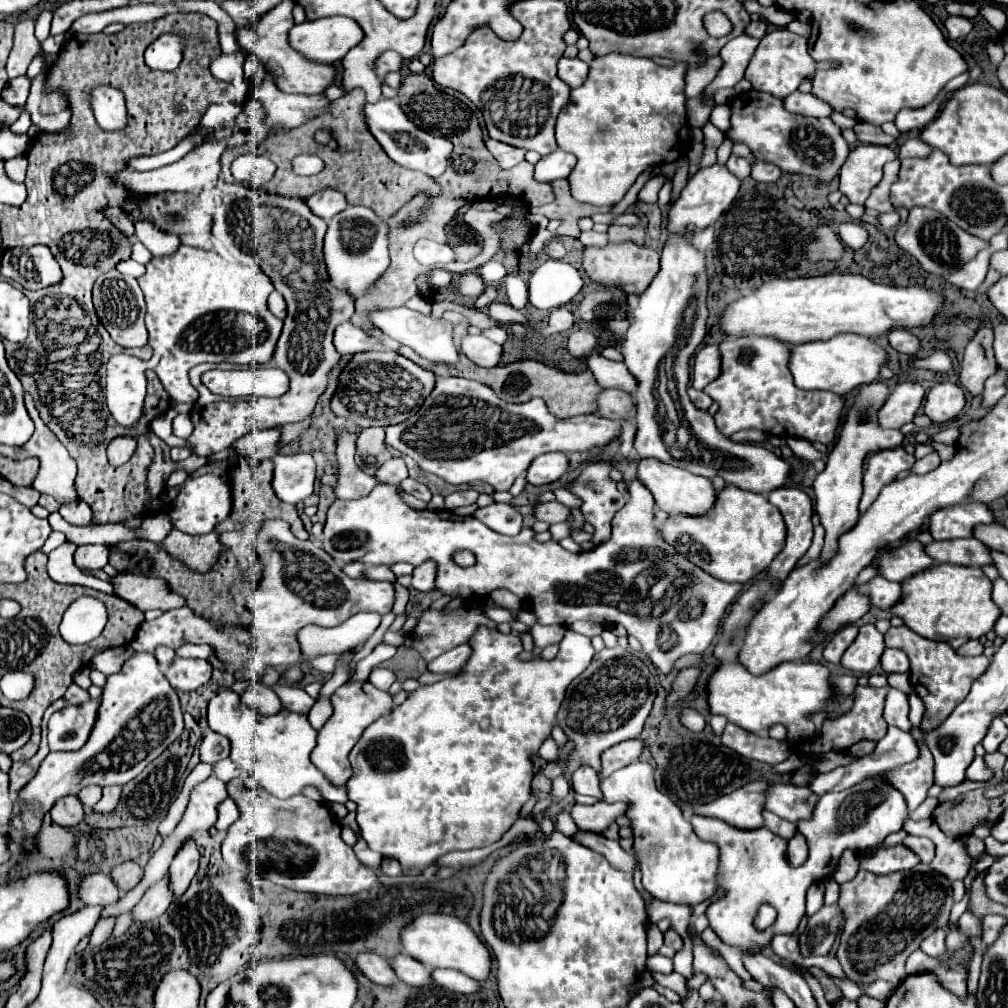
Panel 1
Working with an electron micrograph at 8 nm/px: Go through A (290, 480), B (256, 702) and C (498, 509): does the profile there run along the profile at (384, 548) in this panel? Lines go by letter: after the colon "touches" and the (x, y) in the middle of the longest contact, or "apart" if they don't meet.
A: apart
B: apart
C: touches (495, 530)

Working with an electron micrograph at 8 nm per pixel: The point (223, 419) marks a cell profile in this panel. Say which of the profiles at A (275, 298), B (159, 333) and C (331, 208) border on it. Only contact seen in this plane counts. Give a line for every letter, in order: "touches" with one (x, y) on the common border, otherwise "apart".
A: touches (284, 300)
B: touches (199, 364)
C: touches (314, 213)

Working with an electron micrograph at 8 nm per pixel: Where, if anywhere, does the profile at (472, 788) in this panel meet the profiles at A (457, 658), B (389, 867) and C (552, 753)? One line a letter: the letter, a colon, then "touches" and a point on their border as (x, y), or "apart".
A: touches (468, 657)
B: touches (396, 860)
C: touches (542, 744)

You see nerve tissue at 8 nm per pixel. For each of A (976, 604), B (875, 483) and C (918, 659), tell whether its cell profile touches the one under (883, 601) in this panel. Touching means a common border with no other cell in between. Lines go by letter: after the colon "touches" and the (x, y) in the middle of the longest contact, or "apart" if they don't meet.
A: touches (899, 598)
B: apart
C: apart

